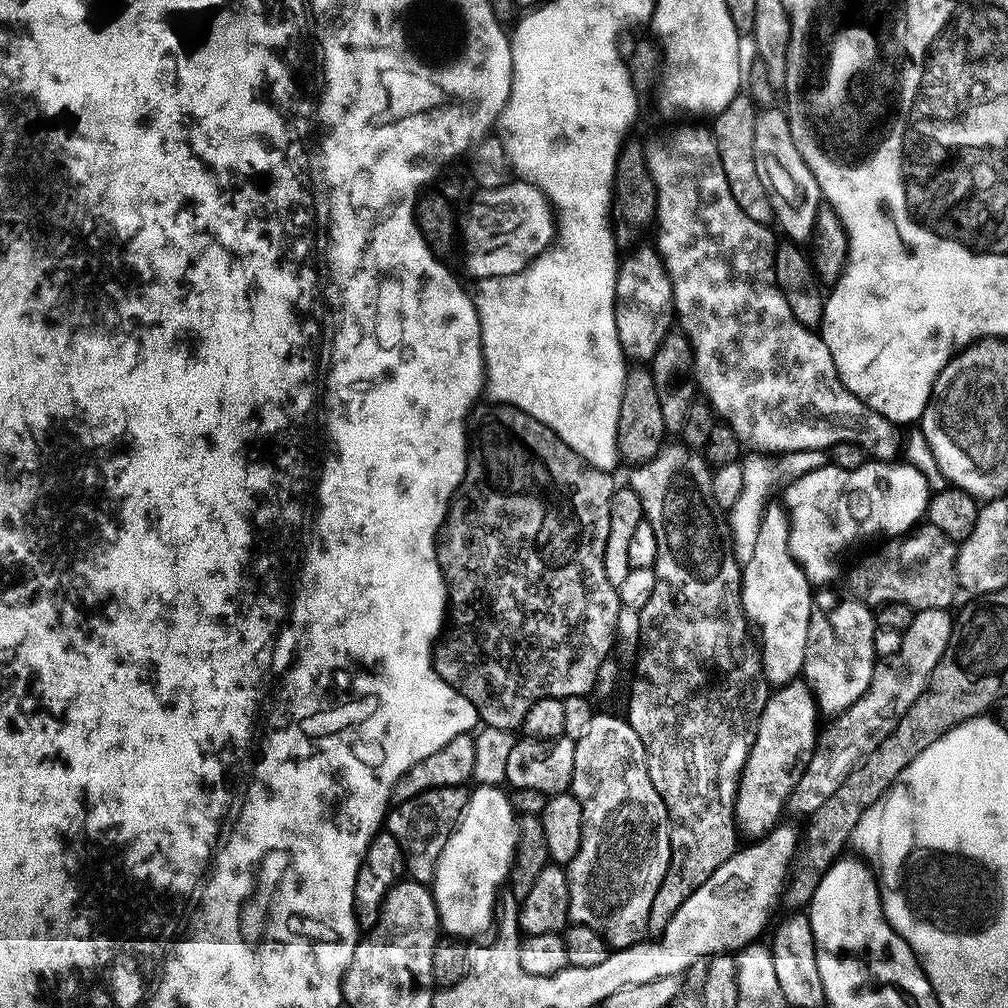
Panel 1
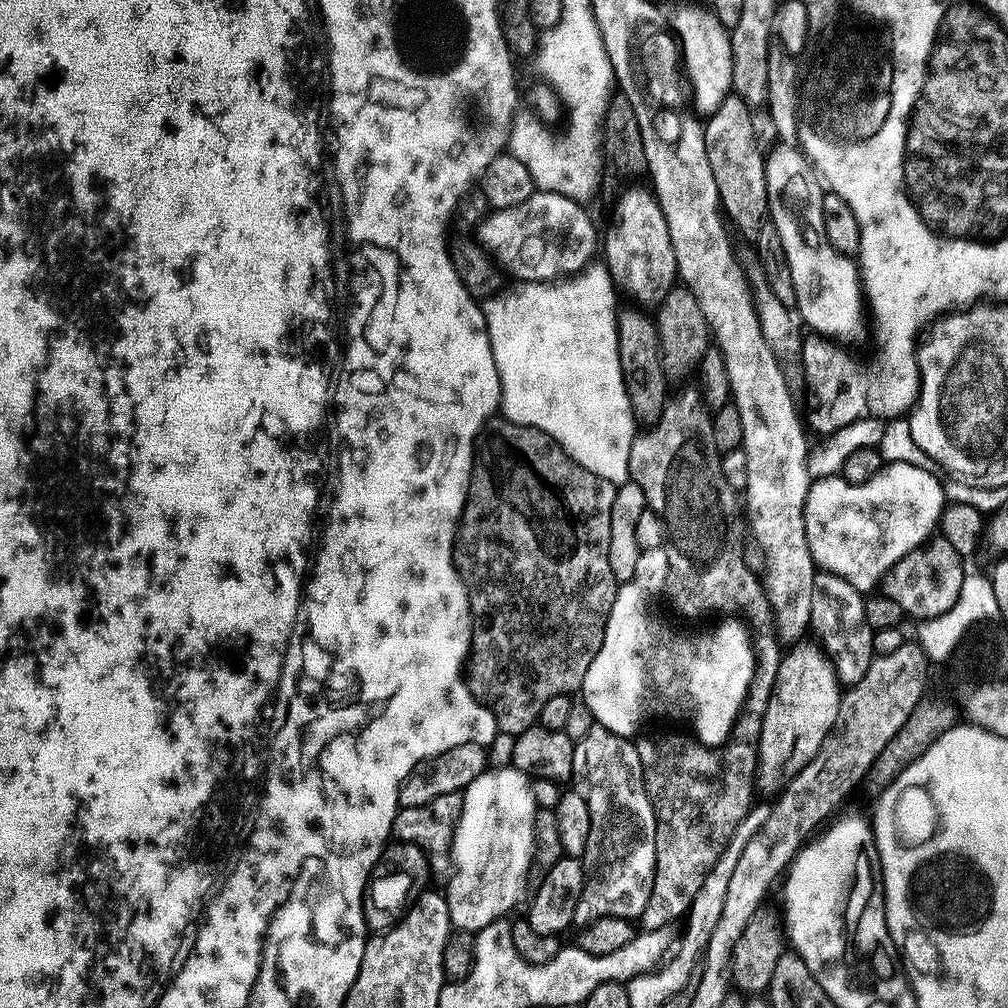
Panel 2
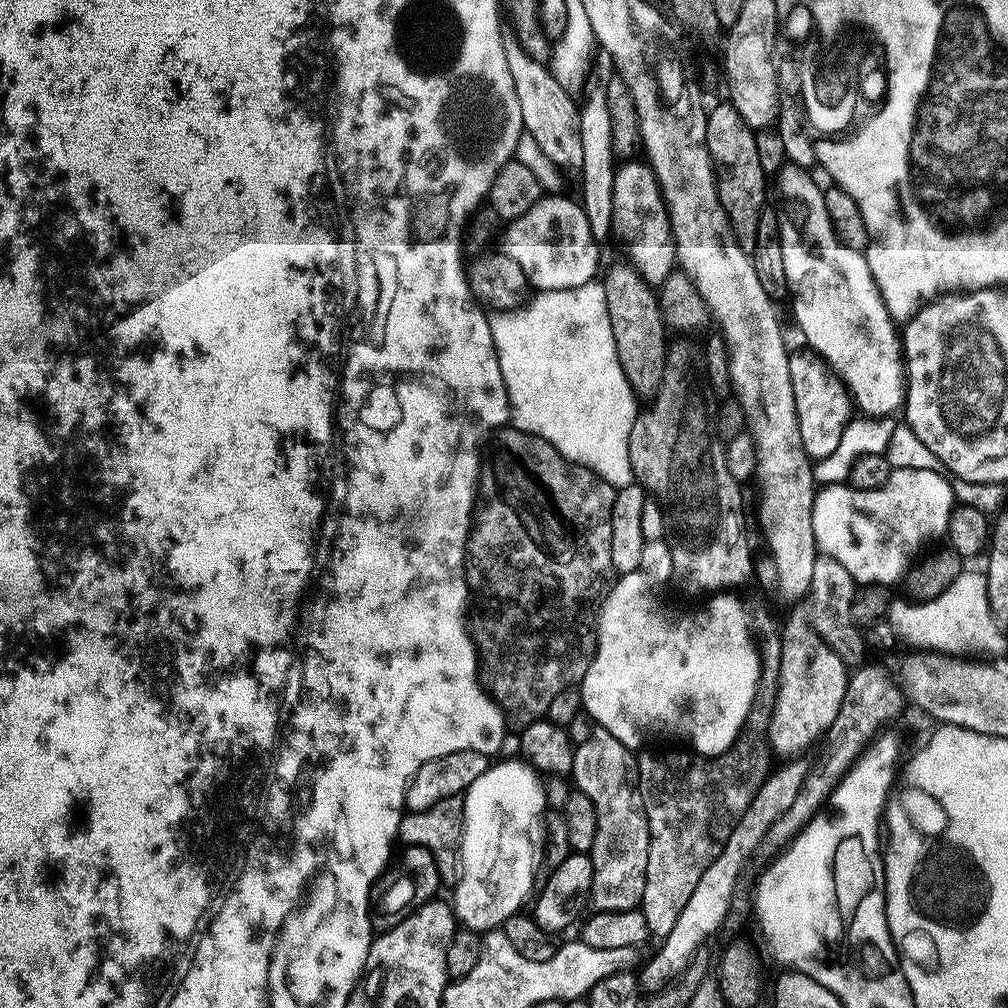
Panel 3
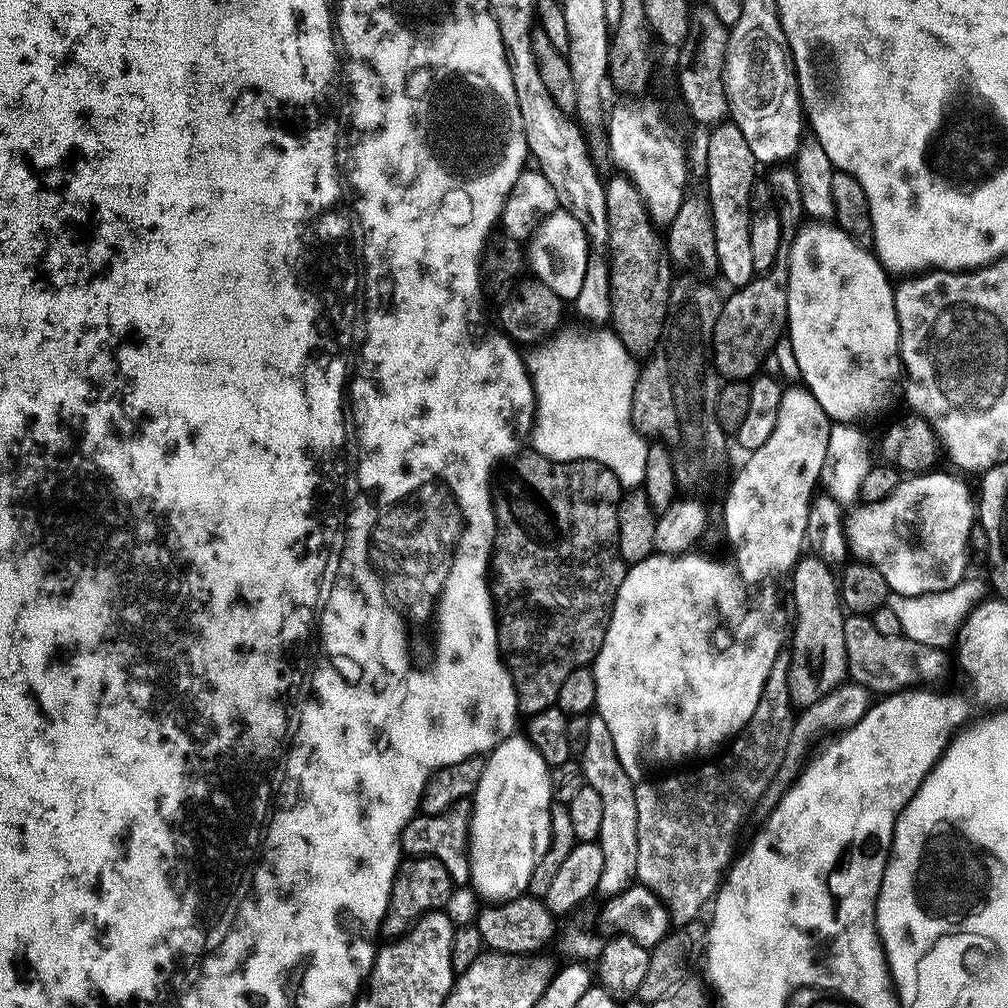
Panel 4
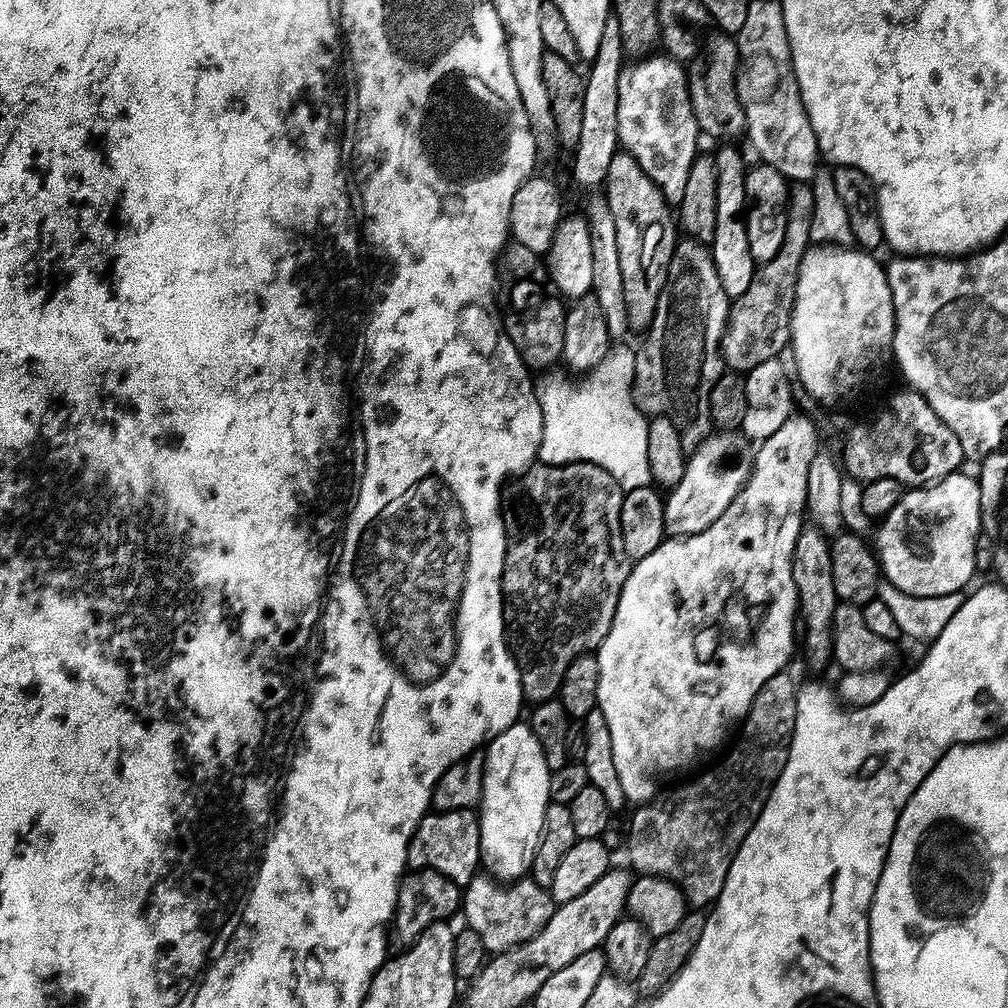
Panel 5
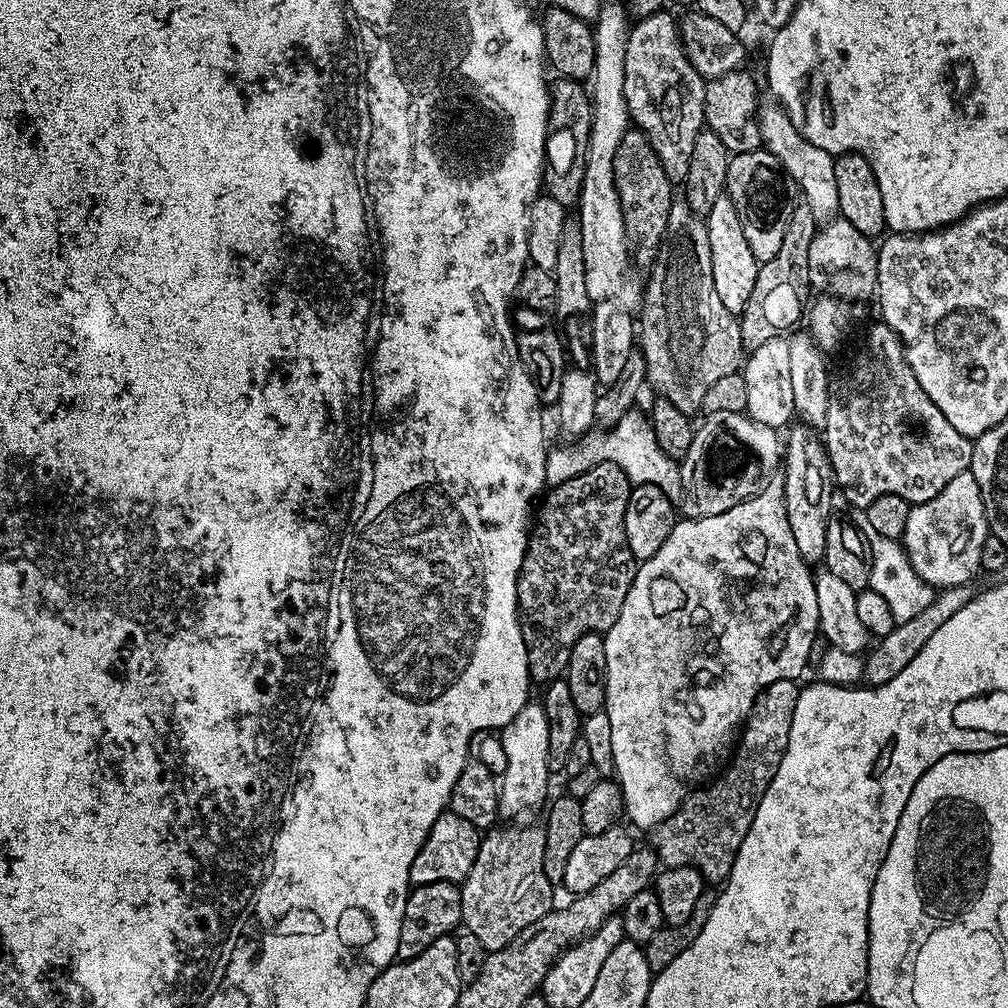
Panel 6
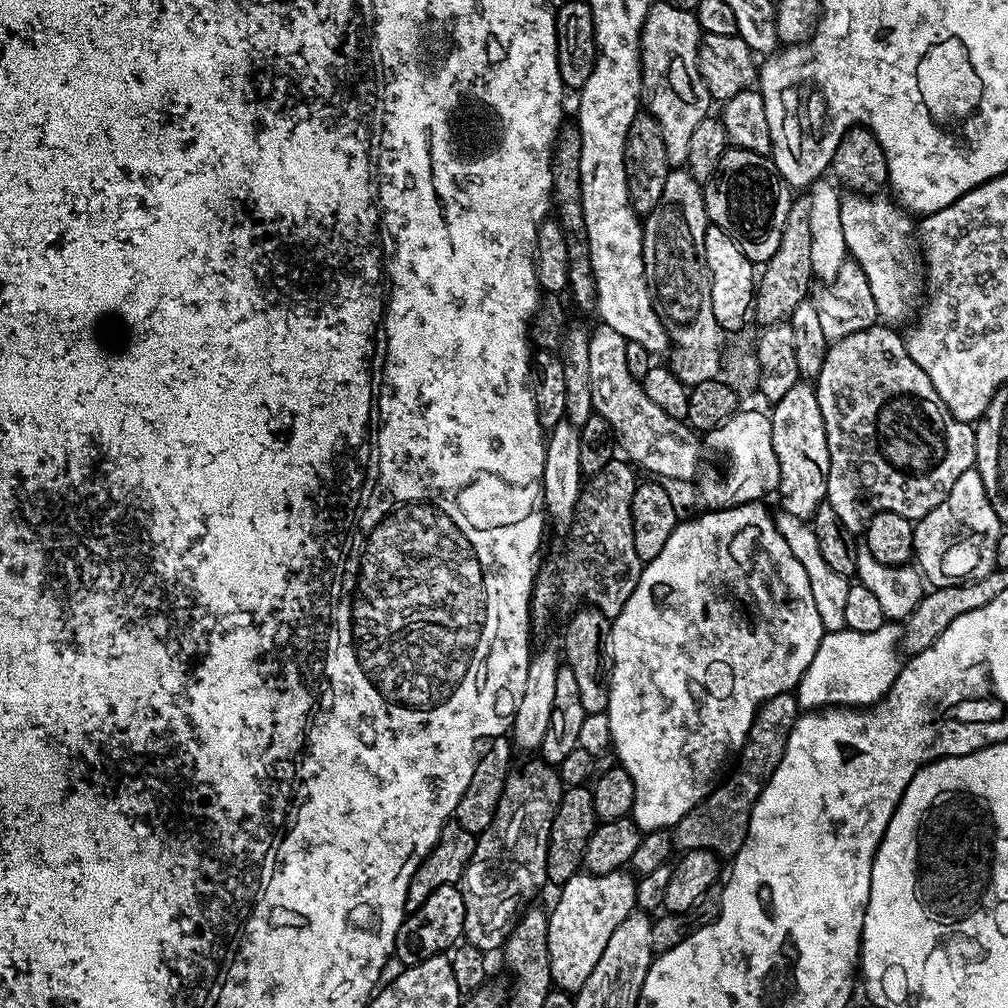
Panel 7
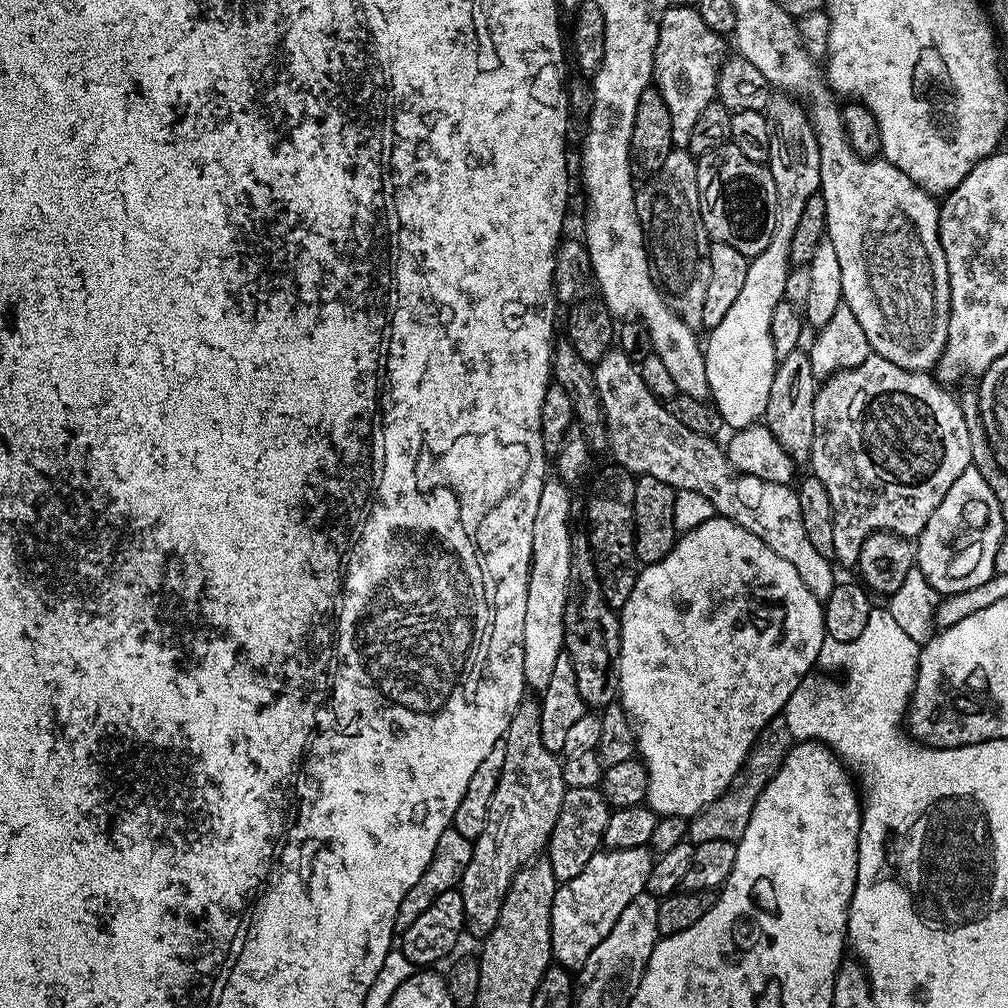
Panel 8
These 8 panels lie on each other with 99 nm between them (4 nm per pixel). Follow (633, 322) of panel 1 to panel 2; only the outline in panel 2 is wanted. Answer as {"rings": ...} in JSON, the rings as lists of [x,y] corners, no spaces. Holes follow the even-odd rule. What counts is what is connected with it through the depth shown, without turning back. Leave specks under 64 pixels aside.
{"rings":[[[628,186],[620,196],[620,201],[616,204],[617,224],[608,232],[608,237],[603,237],[602,250],[604,246],[603,259],[612,273],[612,283],[617,289],[622,290],[632,300],[637,300],[640,304],[659,305],[664,300],[669,291],[678,280],[676,271],[676,255],[674,246],[670,242],[670,230],[666,226],[666,218],[660,209],[660,203],[656,200],[651,191],[644,191],[640,186]]]}

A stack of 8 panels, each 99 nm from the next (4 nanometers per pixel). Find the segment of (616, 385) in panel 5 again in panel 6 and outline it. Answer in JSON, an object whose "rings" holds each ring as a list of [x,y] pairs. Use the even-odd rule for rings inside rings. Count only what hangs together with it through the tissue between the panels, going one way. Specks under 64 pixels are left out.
{"rings":[[[630,410],[624,415],[615,426],[609,427],[601,436],[587,434],[579,437],[572,444],[573,448],[552,448],[546,462],[545,481],[549,485],[561,484],[571,476],[578,476],[587,468],[593,468],[596,464],[613,464],[618,466],[626,474],[628,483],[635,486],[638,484],[649,484],[658,486],[666,498],[674,502],[684,499],[682,490],[682,478],[680,477],[679,463],[673,457],[667,456],[656,440],[656,435],[651,423],[637,410]]]}

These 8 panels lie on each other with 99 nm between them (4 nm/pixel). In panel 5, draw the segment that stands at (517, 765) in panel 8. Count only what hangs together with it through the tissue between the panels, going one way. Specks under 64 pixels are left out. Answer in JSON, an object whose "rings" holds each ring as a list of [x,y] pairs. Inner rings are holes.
{"rings":[[[530,878],[511,882],[487,879],[484,881],[481,879],[475,886],[467,889],[466,907],[463,909],[462,916],[468,919],[465,920],[467,927],[472,928],[474,934],[478,934],[478,938],[482,938],[489,953],[504,952],[508,948],[534,938],[534,934],[538,934],[538,930],[542,930],[542,926],[550,922],[558,905],[553,900],[549,889],[538,886],[538,882]]]}

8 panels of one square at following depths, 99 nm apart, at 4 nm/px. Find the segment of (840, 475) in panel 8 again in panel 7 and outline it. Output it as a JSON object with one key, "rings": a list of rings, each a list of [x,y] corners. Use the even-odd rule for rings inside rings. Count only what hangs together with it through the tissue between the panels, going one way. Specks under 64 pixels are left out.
{"rings":[[[877,322],[866,330],[858,330],[858,334],[846,334],[846,338],[831,341],[828,352],[824,355],[822,370],[814,377],[818,406],[822,406],[822,422],[826,426],[826,446],[830,448],[826,502],[834,506],[834,514],[842,518],[842,526],[849,534],[859,533],[867,525],[868,519],[879,512],[902,514],[902,518],[913,522],[921,520],[926,514],[930,514],[930,510],[934,510],[934,506],[944,501],[946,494],[950,494],[954,482],[958,482],[958,478],[962,478],[962,474],[966,474],[966,470],[973,468],[976,463],[975,427],[969,421],[959,420],[954,418],[954,414],[950,414],[942,398],[938,398],[938,390],[934,390],[930,378],[926,378],[926,370],[922,370],[922,366],[918,366],[918,362],[910,358],[905,337],[901,333],[899,336],[890,328],[893,327]]]}

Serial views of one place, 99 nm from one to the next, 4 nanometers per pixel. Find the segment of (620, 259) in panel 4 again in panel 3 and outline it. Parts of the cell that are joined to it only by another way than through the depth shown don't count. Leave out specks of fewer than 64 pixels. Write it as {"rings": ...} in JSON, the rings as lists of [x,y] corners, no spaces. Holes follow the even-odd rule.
{"rings":[[[631,263],[612,264],[602,277],[606,294],[606,310],[610,314],[610,330],[614,330],[614,346],[622,374],[637,397],[649,397],[658,388],[661,379],[663,350],[666,348],[666,321],[660,310],[660,301],[653,285]]]}

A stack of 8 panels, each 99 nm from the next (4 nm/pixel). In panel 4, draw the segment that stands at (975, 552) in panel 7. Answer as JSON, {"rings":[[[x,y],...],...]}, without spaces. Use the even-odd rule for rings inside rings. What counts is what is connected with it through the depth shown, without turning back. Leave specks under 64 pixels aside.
{"rings":[[[929,470],[923,474],[912,474],[907,478],[901,479],[900,484],[886,498],[882,498],[873,504],[857,503],[851,509],[852,513],[847,513],[846,519],[843,521],[843,539],[846,541],[846,548],[853,552],[855,559],[862,564],[869,564],[878,570],[878,574],[882,574],[882,578],[886,578],[889,589],[893,593],[902,596],[922,596],[928,593],[946,591],[954,587],[957,583],[965,579],[964,567],[968,564],[968,556],[970,560],[970,549],[968,546],[968,534],[974,523],[974,496],[968,493],[968,488],[960,480],[955,480],[952,476],[947,476],[941,470]]]}

